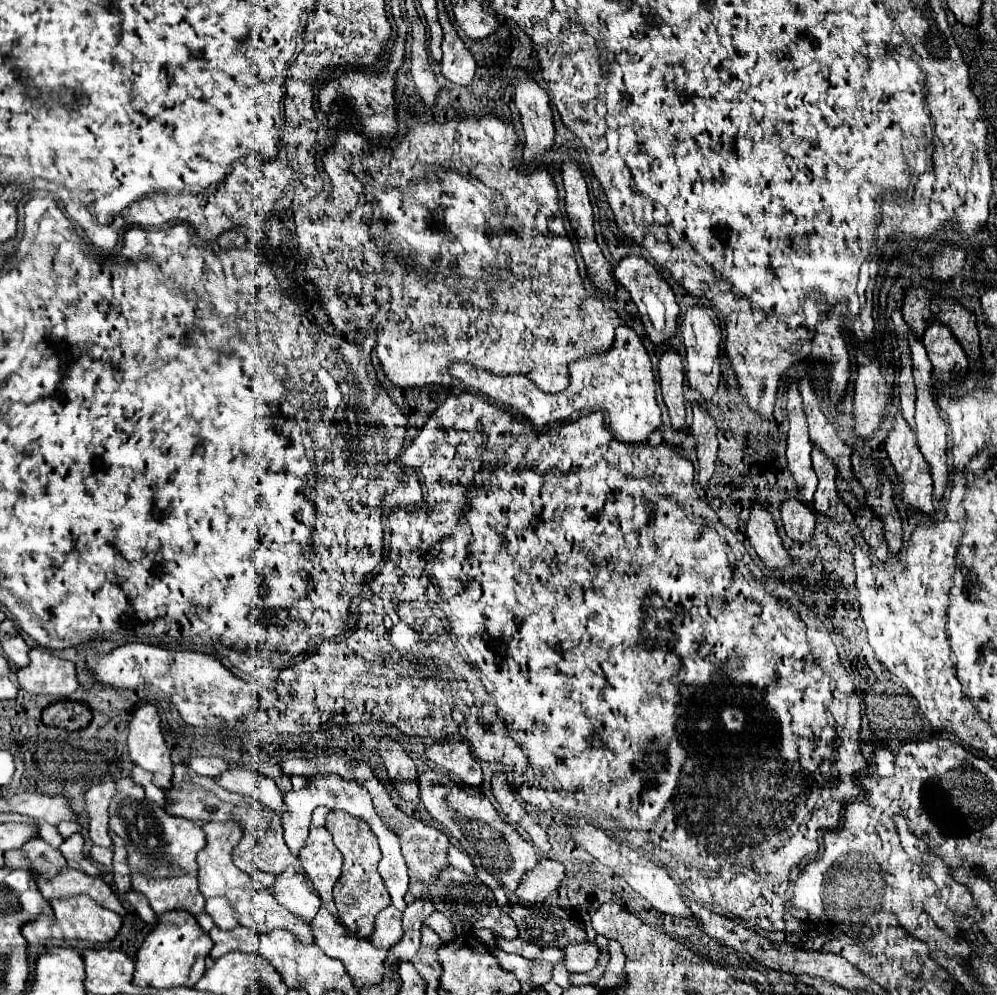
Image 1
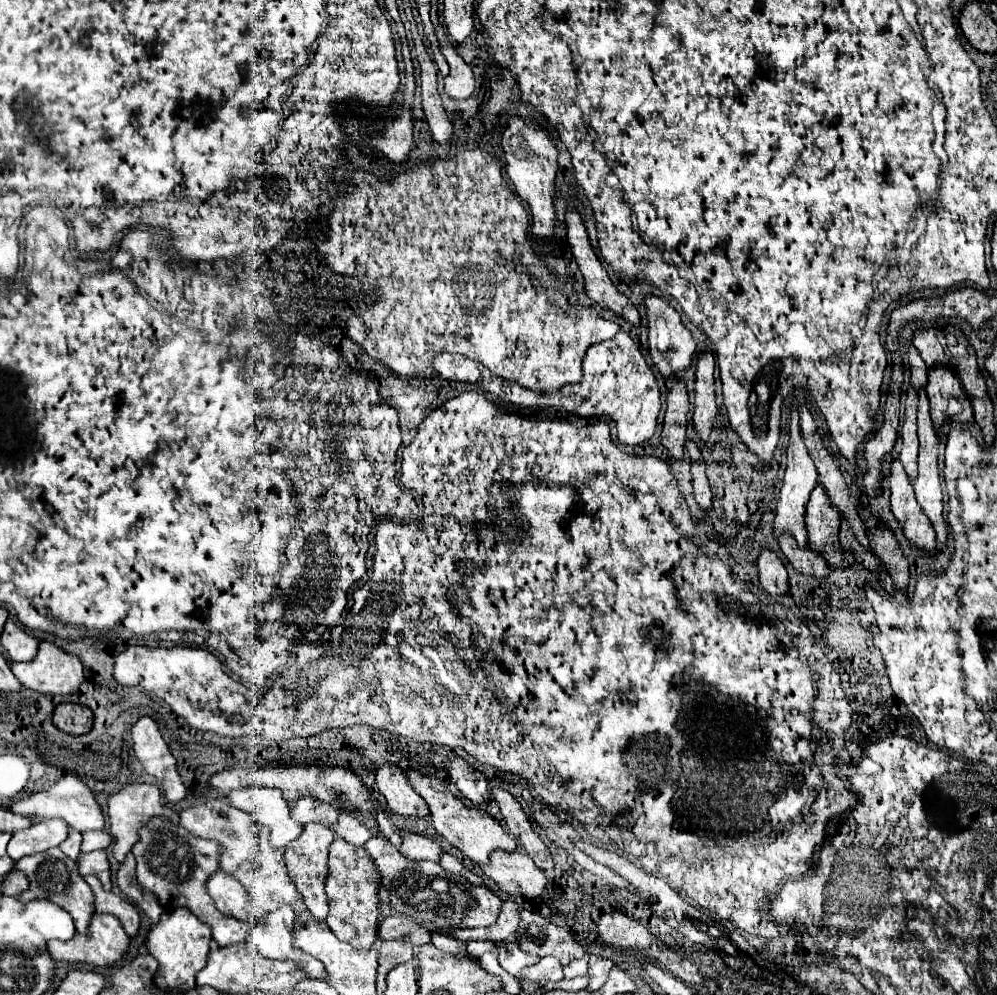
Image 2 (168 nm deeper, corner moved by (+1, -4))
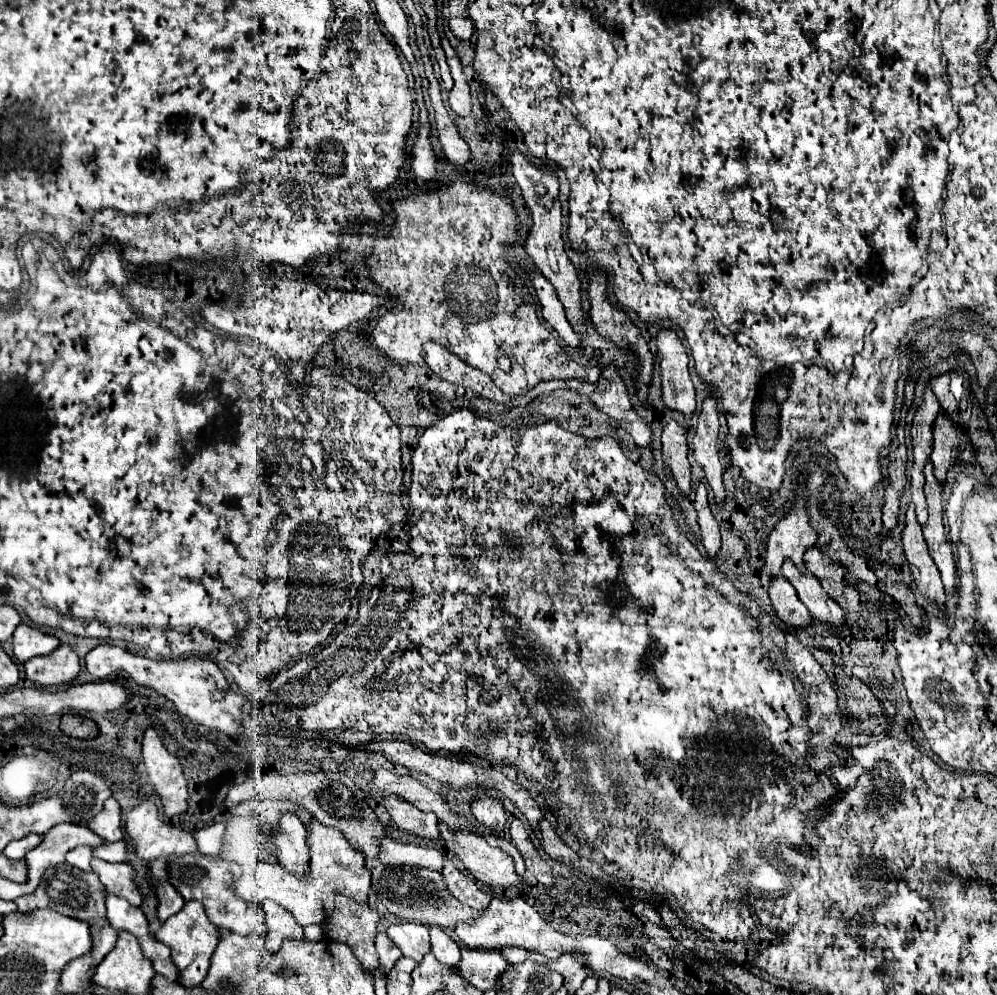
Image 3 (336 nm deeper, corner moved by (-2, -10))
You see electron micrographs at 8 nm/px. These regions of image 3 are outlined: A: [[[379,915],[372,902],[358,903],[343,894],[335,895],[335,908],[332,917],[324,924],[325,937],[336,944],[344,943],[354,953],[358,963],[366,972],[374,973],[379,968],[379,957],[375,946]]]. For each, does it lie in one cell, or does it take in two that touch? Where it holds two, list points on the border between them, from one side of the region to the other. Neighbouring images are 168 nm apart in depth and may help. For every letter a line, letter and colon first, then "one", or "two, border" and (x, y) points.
A: one

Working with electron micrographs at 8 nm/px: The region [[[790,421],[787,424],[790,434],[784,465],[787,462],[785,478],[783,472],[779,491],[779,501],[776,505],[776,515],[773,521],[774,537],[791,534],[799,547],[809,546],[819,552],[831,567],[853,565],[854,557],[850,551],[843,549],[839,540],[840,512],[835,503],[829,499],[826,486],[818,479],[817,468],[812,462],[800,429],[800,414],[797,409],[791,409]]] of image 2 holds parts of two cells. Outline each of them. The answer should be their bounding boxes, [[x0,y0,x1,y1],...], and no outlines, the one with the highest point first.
[[773,409,819,547],[804,481,854,567]]

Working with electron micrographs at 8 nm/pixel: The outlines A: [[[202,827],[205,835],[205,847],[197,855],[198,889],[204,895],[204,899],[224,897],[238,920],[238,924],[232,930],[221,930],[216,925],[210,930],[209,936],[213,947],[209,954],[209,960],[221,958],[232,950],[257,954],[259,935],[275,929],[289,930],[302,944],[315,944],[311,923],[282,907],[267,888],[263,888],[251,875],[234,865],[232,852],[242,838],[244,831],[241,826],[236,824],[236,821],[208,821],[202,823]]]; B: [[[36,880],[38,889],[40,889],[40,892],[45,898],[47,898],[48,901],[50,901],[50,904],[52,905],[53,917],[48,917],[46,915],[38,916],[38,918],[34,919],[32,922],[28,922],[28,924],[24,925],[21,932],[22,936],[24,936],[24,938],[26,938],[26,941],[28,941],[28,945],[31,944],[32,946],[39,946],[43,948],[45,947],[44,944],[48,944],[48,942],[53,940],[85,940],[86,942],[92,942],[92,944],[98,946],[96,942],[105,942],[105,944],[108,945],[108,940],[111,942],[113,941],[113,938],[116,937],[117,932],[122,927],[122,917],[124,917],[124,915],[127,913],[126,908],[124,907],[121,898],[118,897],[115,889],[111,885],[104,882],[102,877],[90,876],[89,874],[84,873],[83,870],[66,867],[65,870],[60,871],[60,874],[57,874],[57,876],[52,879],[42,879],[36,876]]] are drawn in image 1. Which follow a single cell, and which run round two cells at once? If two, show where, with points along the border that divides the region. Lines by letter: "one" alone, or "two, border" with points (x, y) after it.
A: two, border (238, 923), (246, 925), (259, 934)
B: two, border (50, 901), (55, 898), (84, 894), (97, 903), (115, 911), (121, 917)

